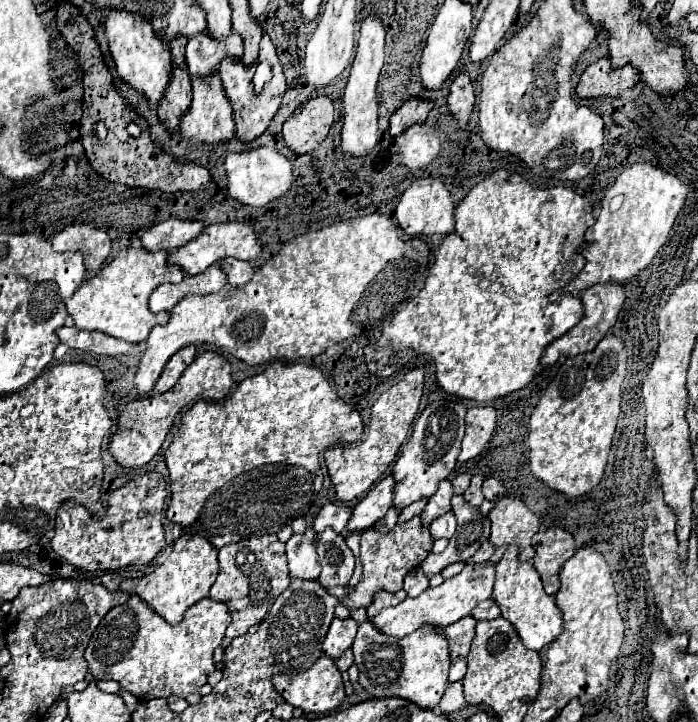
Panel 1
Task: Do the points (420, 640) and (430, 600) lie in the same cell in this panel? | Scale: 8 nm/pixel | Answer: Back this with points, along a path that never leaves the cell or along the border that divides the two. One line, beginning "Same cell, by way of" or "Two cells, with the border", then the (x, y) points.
Two cells, with the border (371, 620), (373, 625), (378, 630), (381, 630), (381, 633), (392, 635), (393, 637), (405, 637), (405, 635), (410, 635), (424, 626), (443, 630)

